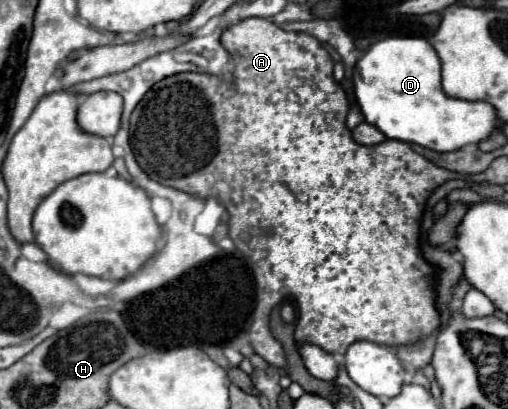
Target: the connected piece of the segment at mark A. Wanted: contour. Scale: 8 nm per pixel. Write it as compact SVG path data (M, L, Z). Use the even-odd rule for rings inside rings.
M246 18L234 26L228 26L222 32L220 38L222 46L230 52L230 58L234 62L234 74L232 80L222 80L214 74L202 74L202 72L180 72L174 76L168 76L160 82L156 82L146 96L138 102L134 112L130 114L130 148L136 156L136 162L140 168L158 184L170 186L182 192L188 192L196 198L216 198L222 202L222 206L230 214L228 230L230 238L234 240L236 248L246 258L254 280L256 280L256 308L252 316L250 326L250 344L268 364L280 368L286 366L286 356L282 350L282 344L272 336L268 322L270 322L270 310L282 302L296 304L298 320L296 320L296 342L310 342L320 346L322 350L334 354L344 354L346 348L356 340L370 340L370 342L386 342L392 346L400 344L412 344L422 336L428 336L440 322L440 316L434 308L434 270L432 266L422 258L418 250L418 228L420 228L420 216L422 208L432 194L436 186L450 178L458 178L458 174L448 172L444 168L434 166L424 156L416 154L406 142L400 140L384 140L376 146L362 146L356 144L350 136L350 130L346 128L346 116L350 109L344 90L332 80L332 58L330 54L320 46L320 42L308 34L298 32L284 32L268 18Z

